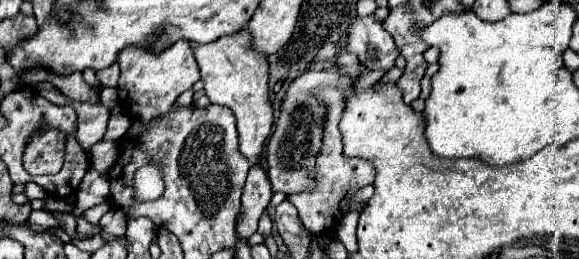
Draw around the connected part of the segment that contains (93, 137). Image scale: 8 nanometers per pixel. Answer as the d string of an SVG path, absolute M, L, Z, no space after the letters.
M72 103L76 115L78 115L78 133L76 139L80 147L88 153L92 145L96 145L102 135L106 133L106 123L110 117L110 111L104 105L90 105L90 103Z

